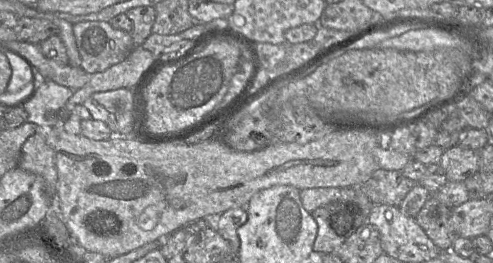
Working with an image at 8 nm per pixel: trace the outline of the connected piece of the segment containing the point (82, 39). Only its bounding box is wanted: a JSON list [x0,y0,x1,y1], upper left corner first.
[73,21,135,73]

